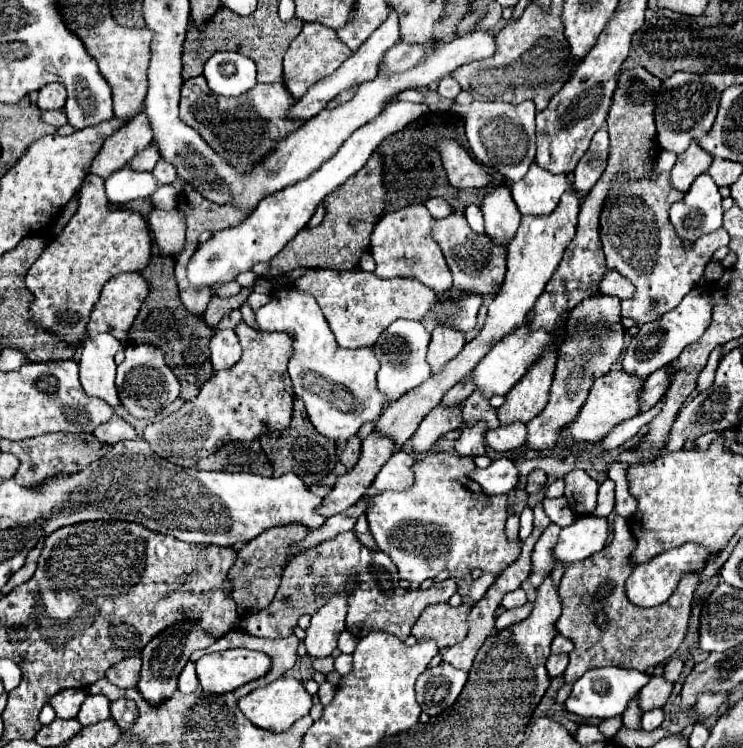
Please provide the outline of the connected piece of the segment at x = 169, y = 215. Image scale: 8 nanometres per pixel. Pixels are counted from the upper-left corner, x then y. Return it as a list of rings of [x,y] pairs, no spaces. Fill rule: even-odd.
[[[154,208],[148,214],[150,230],[156,238],[156,244],[160,246],[162,254],[174,254],[178,256],[184,246],[184,234],[186,234],[186,220],[178,210],[158,210]]]

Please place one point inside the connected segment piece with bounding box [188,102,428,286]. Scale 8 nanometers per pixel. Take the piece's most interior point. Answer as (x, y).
(279, 217)

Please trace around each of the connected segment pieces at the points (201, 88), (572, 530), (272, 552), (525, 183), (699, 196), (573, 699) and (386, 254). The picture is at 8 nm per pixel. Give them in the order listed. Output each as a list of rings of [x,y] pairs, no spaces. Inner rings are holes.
[[[196,76],[184,82],[180,98],[180,120],[194,128],[204,142],[238,172],[250,172],[264,156],[268,156],[286,134],[298,130],[304,120],[288,118],[288,110],[296,104],[294,96],[282,82],[278,84],[256,84],[252,90],[238,98],[226,98],[214,94],[204,76]]]
[[[580,516],[572,526],[562,528],[554,554],[560,562],[572,564],[600,552],[608,540],[608,520],[600,516]]]
[[[286,524],[286,526],[278,526],[278,528],[270,528],[264,534],[260,534],[258,538],[250,540],[240,552],[238,558],[234,562],[234,566],[228,572],[228,588],[226,592],[232,596],[232,600],[238,604],[238,614],[242,618],[264,610],[266,606],[270,606],[270,602],[276,596],[276,590],[280,586],[280,578],[284,572],[284,566],[290,560],[290,546],[296,542],[302,542],[308,536],[310,528],[304,524]]]
[[[536,162],[530,166],[528,174],[512,184],[512,198],[522,214],[546,216],[552,214],[560,202],[560,196],[570,190],[566,174],[552,174],[540,168]]]
[[[700,174],[686,196],[670,206],[670,222],[682,240],[698,240],[722,226],[722,196],[710,174]]]
[[[594,668],[586,672],[580,680],[576,680],[574,690],[570,698],[566,700],[568,712],[574,712],[582,718],[614,718],[624,714],[630,700],[648,684],[650,676],[638,670],[626,670],[626,668]]]
[[[410,204],[392,214],[386,214],[372,232],[370,254],[376,260],[376,274],[380,278],[416,278],[422,284],[430,286],[436,294],[446,292],[452,286],[452,274],[446,266],[444,254],[440,246],[434,242],[430,234],[432,216],[424,204]]]

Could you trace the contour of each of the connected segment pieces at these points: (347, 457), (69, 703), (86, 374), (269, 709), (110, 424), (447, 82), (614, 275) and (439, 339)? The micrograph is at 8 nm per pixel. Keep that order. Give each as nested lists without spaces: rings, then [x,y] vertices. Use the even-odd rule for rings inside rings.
[[[358,436],[350,438],[348,444],[346,444],[346,448],[344,448],[344,454],[342,454],[342,458],[340,458],[342,464],[346,466],[346,470],[352,470],[352,468],[356,466],[356,462],[358,462],[358,458],[360,458],[360,450],[362,450],[360,438],[358,438]]]
[[[66,688],[60,690],[52,700],[50,706],[54,708],[58,718],[76,718],[84,698],[88,696],[88,690],[80,690],[80,688]]]
[[[98,334],[84,342],[80,358],[80,382],[84,390],[90,396],[102,398],[112,408],[120,406],[118,396],[112,394],[112,390],[116,390],[114,354],[118,350],[124,350],[124,346],[114,336]]]
[[[282,676],[278,682],[272,682],[264,688],[258,688],[244,696],[240,702],[242,714],[258,728],[268,730],[268,732],[286,732],[296,720],[306,716],[312,708],[312,696],[304,690],[304,686],[292,678],[292,676]]]
[[[114,414],[106,424],[94,430],[94,436],[104,444],[116,444],[120,440],[134,440],[136,430],[128,422],[124,422],[120,416]]]
[[[452,76],[440,80],[440,84],[438,84],[438,94],[440,94],[442,98],[452,98],[452,100],[454,100],[454,98],[460,94],[460,90],[462,90],[462,88],[454,82]]]
[[[606,272],[606,276],[600,282],[600,292],[608,296],[618,296],[620,300],[634,296],[634,286],[628,278],[624,278],[618,272]]]
[[[436,326],[428,346],[428,364],[432,368],[432,374],[438,374],[452,358],[456,358],[464,344],[464,334],[458,334],[456,330],[450,330],[446,326]]]

